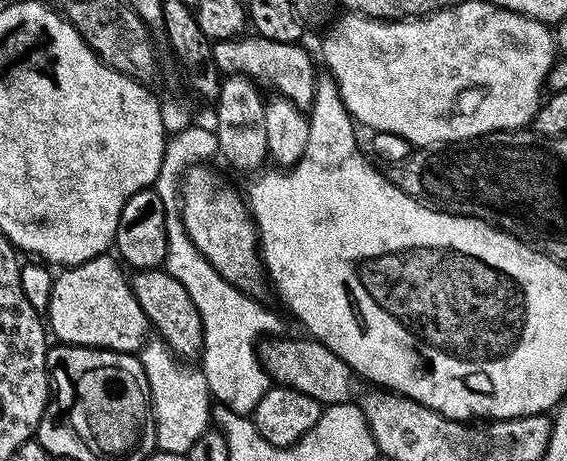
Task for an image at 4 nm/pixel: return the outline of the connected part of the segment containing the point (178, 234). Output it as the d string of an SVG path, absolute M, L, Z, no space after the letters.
M191 124L180 132L173 133L166 141L164 156L161 160L160 172L157 173L157 180L153 184L154 192L158 198L157 201L162 210L166 213L166 255L164 259L164 268L172 276L176 276L176 280L180 280L180 284L184 284L188 296L192 296L192 304L196 304L196 312L200 312L200 320L202 321L202 353L200 355L200 369L206 383L210 389L211 399L218 406L226 406L232 412L243 416L253 415L255 408L260 404L260 400L272 388L272 379L267 374L260 357L260 341L258 337L261 334L267 336L278 336L283 332L282 322L270 310L265 310L261 306L257 297L245 294L243 290L238 290L228 280L224 280L220 276L220 272L216 272L216 268L212 268L212 264L200 251L196 248L196 244L192 244L192 240L188 236L188 232L184 228L181 215L181 197L180 183L181 175L184 171L192 166L199 165L209 161L210 157L219 153L219 142L215 131L211 127L197 126Z

